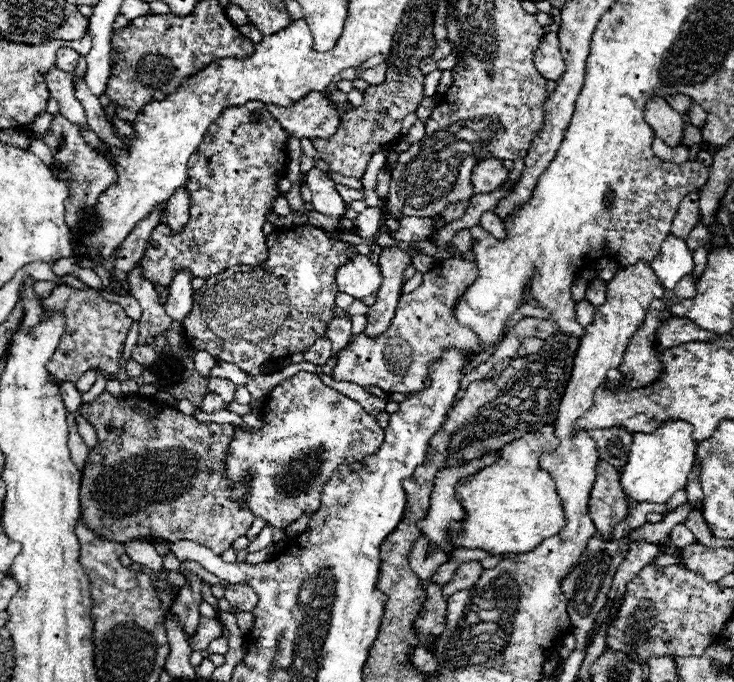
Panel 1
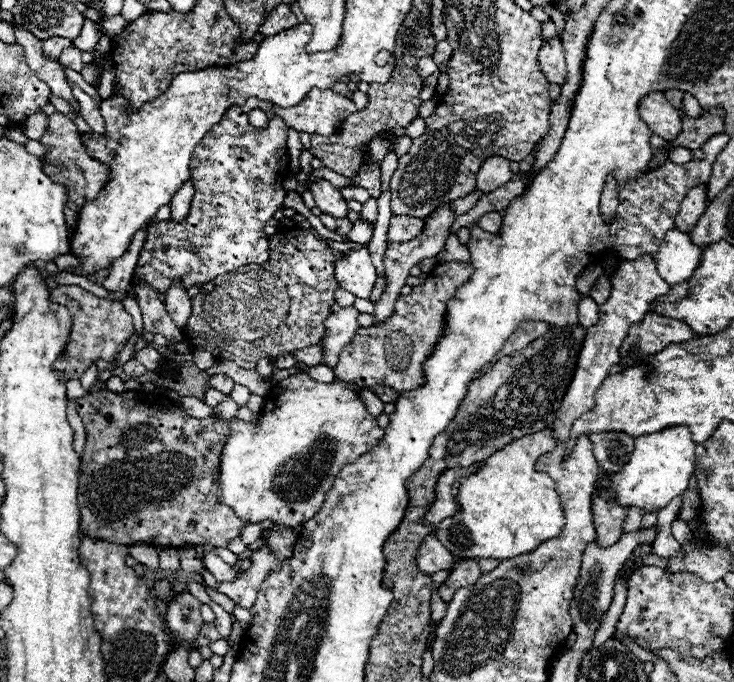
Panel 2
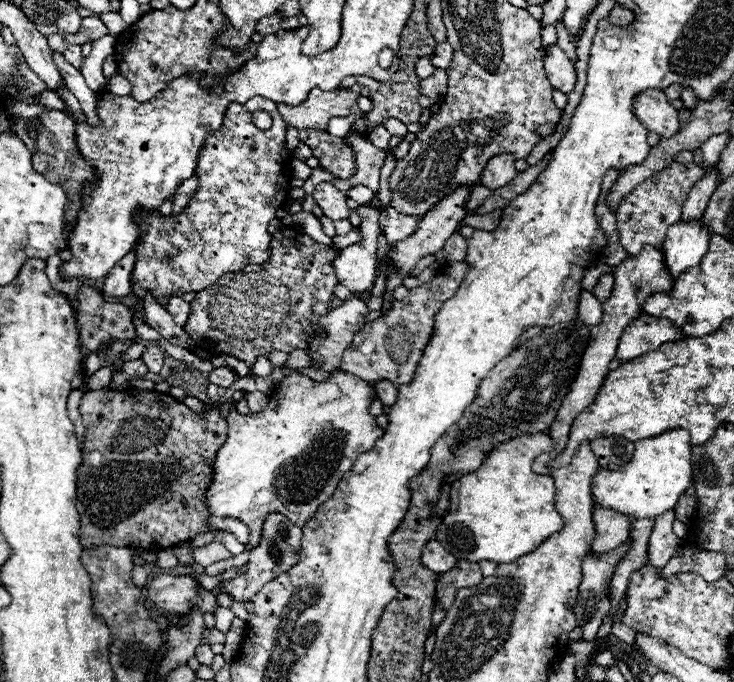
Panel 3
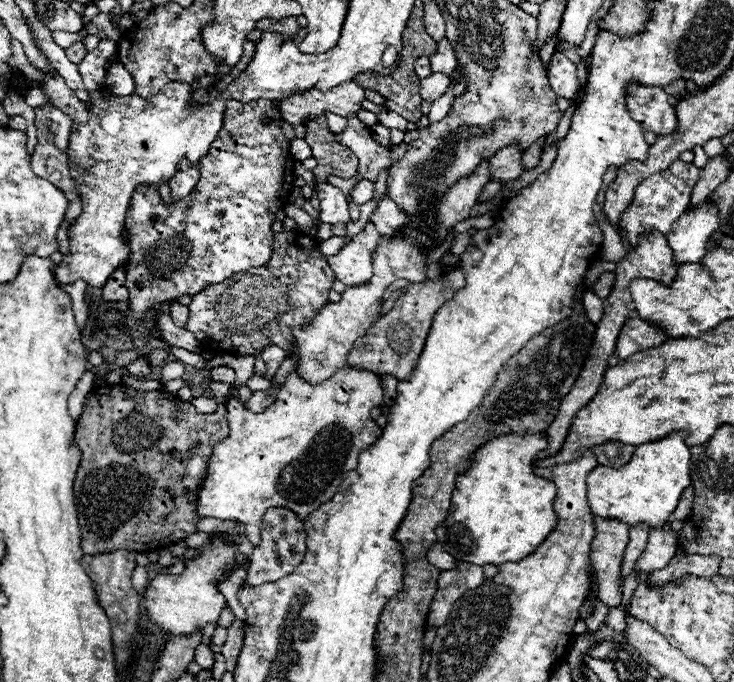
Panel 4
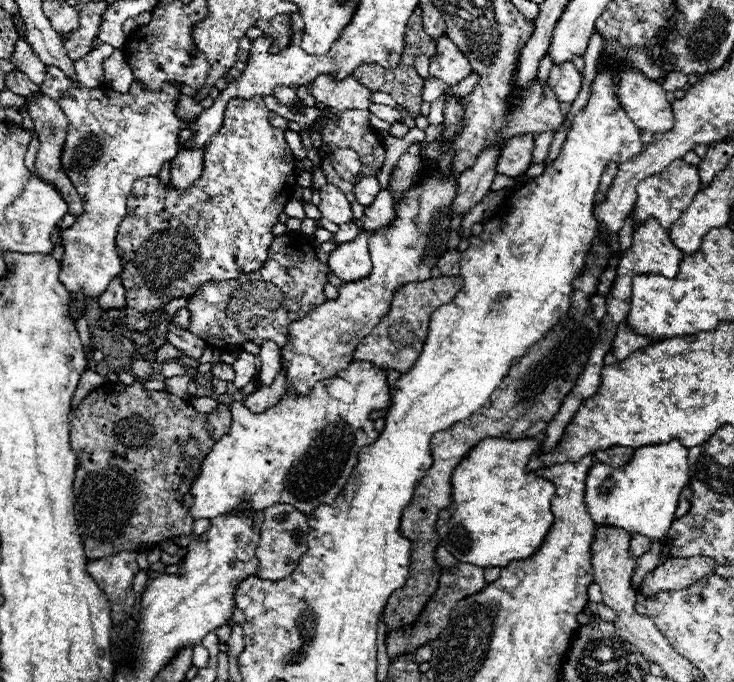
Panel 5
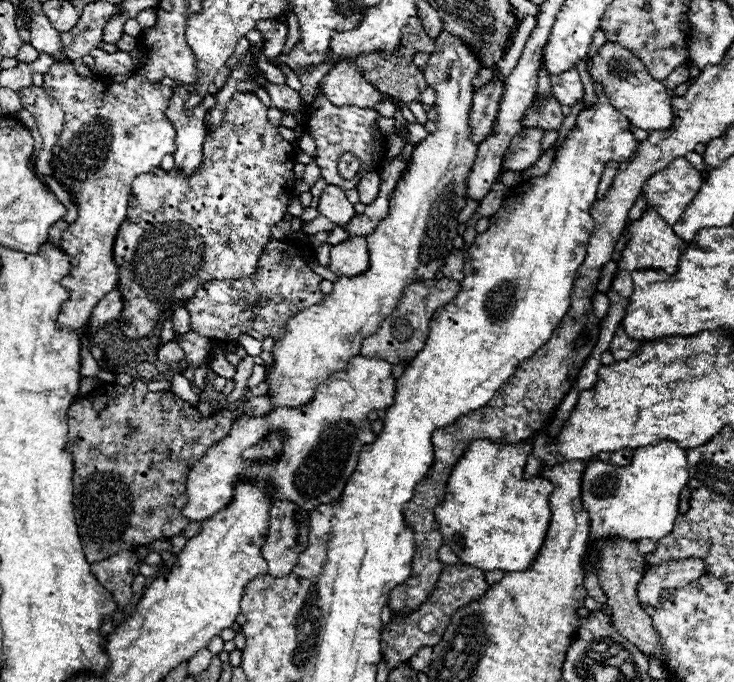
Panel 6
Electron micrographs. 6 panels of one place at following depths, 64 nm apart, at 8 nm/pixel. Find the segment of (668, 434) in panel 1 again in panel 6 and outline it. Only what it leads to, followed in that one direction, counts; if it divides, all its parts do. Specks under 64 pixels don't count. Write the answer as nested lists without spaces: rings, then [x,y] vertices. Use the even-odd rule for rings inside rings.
[[[660,442],[654,446],[642,446],[634,450],[632,464],[612,466],[600,460],[590,460],[582,476],[582,504],[590,514],[592,532],[588,546],[588,566],[586,566],[586,592],[590,598],[606,606],[606,594],[594,574],[596,550],[594,540],[602,536],[624,536],[632,542],[640,538],[650,538],[658,542],[668,536],[674,528],[678,516],[678,496],[688,484],[688,462],[686,450],[676,442]]]

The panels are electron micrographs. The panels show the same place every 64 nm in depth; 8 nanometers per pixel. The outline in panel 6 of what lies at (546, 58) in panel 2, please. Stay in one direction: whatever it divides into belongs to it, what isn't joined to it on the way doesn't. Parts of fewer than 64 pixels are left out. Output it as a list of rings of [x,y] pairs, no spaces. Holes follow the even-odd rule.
[[[576,68],[550,76],[550,88],[552,88],[552,94],[556,96],[556,100],[560,104],[568,104],[568,106],[572,106],[576,100],[580,100],[584,96],[584,88],[582,88]]]

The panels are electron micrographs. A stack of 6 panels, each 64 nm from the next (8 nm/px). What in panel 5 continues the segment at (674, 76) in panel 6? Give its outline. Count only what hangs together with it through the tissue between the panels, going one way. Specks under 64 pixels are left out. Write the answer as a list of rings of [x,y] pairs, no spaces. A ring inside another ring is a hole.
[[[670,72],[668,78],[662,82],[662,88],[666,92],[674,92],[674,90],[680,90],[680,88],[688,88],[688,76],[682,74],[682,72]]]

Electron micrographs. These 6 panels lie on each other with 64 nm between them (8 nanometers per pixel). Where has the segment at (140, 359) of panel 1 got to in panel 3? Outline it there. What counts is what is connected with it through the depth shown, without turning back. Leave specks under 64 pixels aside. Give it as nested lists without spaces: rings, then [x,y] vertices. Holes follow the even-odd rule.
[[[148,346],[142,352],[140,358],[144,360],[144,364],[148,364],[148,370],[150,372],[156,372],[158,374],[162,370],[162,366],[164,366],[164,352],[158,346]]]

